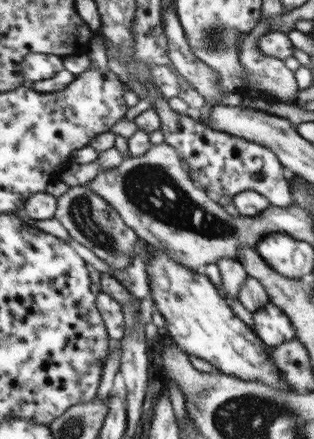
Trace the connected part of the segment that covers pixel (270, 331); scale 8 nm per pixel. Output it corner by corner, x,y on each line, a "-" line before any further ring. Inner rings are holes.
267,303
262,309
253,313
255,331
261,340
269,346
281,346
285,342
296,341
291,319
279,310
278,306

